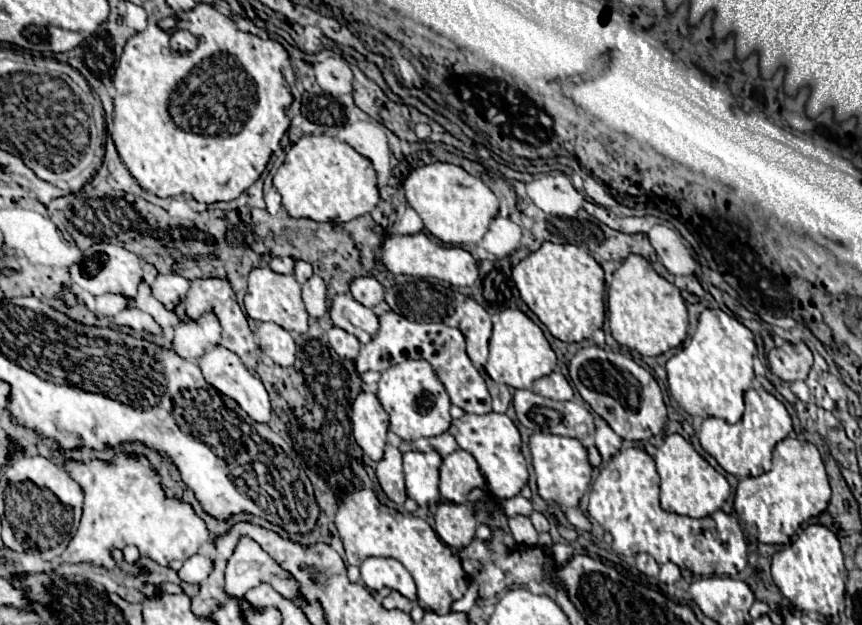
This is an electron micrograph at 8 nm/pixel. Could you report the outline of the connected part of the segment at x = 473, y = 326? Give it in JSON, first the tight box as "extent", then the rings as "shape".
{"extent":[386,280,492,371],"shape":[[[414,280],[408,284],[396,284],[396,286],[388,288],[386,302],[396,314],[400,314],[408,320],[414,320],[414,322],[428,322],[428,320],[440,322],[442,320],[446,326],[460,328],[466,338],[466,352],[468,352],[470,360],[480,371],[484,370],[484,364],[488,358],[488,340],[490,340],[492,322],[490,322],[490,314],[478,302],[474,302],[470,296],[454,292],[452,288],[442,288],[440,284],[430,284],[426,280]]]}

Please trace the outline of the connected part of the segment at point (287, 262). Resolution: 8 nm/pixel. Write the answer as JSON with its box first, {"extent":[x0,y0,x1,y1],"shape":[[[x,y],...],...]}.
{"extent":[270,258,294,274],"shape":[[[272,258],[270,260],[270,270],[278,274],[292,274],[294,272],[294,260],[292,258]]]}

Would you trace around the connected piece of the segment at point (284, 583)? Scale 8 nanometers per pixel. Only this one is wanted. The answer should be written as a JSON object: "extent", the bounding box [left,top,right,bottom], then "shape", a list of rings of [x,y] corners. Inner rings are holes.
{"extent":[226,536,298,598],"shape":[[[240,536],[226,562],[226,592],[242,596],[260,582],[270,582],[286,598],[298,598],[298,582],[294,582],[294,578],[290,578],[290,574],[286,574],[252,538]]]}

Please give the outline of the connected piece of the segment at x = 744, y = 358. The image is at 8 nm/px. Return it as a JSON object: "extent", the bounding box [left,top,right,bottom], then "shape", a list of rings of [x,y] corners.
{"extent":[666,310,766,424],"shape":[[[704,310],[698,320],[698,328],[690,340],[690,344],[682,350],[678,350],[668,362],[666,362],[666,372],[668,372],[668,388],[674,400],[690,414],[690,416],[714,416],[720,420],[726,420],[728,424],[736,424],[742,418],[744,412],[744,400],[742,396],[748,390],[758,390],[763,388],[756,379],[754,373],[766,373],[766,362],[758,357],[758,350],[754,344],[754,335],[744,324],[740,324],[736,318],[720,312],[720,310]]]}

